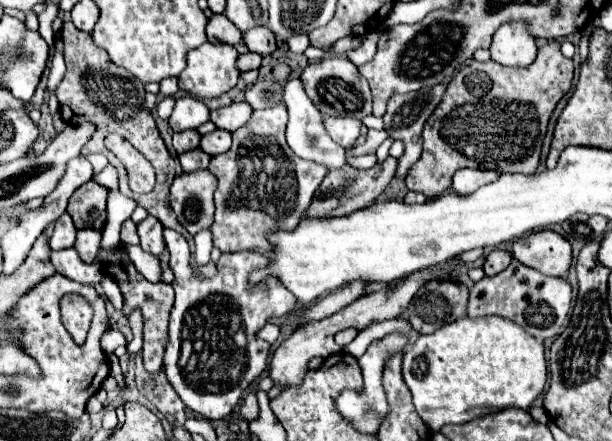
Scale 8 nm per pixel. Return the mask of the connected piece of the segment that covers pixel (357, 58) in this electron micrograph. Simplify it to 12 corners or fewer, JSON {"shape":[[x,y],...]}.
{"shape":[[378,30],[362,38],[360,46],[348,50],[356,66],[370,62],[376,54]]}

